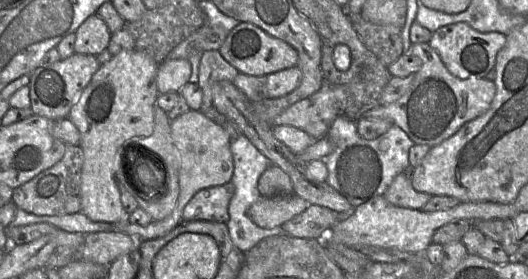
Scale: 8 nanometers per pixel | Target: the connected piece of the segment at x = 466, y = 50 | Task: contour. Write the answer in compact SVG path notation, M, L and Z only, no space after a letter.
M457 22L437 29L428 43L436 50L452 75L460 79L484 78L495 68L497 54L506 44L506 35L498 32L480 32L465 22Z

